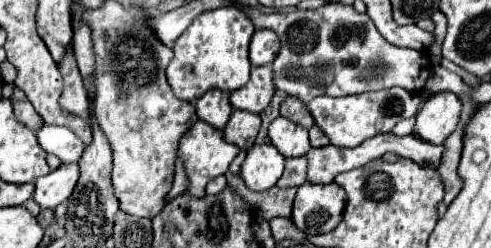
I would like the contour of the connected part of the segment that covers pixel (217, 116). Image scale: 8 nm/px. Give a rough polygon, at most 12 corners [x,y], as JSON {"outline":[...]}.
{"outline":[[209,90],[195,102],[197,118],[219,130],[233,112],[229,92]]}

